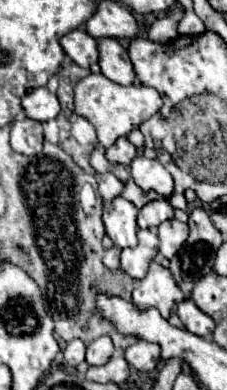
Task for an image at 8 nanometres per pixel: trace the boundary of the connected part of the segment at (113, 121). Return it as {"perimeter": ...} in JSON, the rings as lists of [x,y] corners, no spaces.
{"perimeter":[[[101,72],[89,74],[87,78],[79,80],[75,86],[75,114],[87,118],[95,126],[99,144],[103,148],[113,146],[117,142],[117,138],[127,136],[141,122],[151,118],[161,108],[161,104],[163,104],[163,100],[157,90],[147,88],[139,82],[131,84],[131,86],[121,86],[121,84],[105,78]]]}

